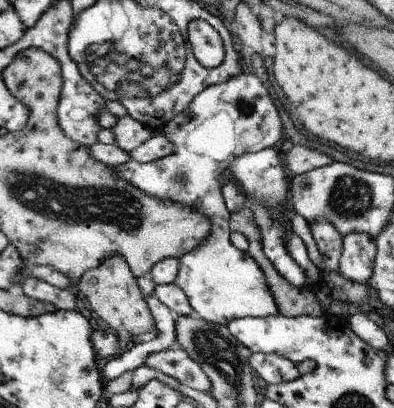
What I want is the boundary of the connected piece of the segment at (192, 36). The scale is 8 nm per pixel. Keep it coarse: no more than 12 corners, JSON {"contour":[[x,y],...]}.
{"contour":[[203,19],[187,26],[187,43],[205,68],[222,63],[219,33]]}

